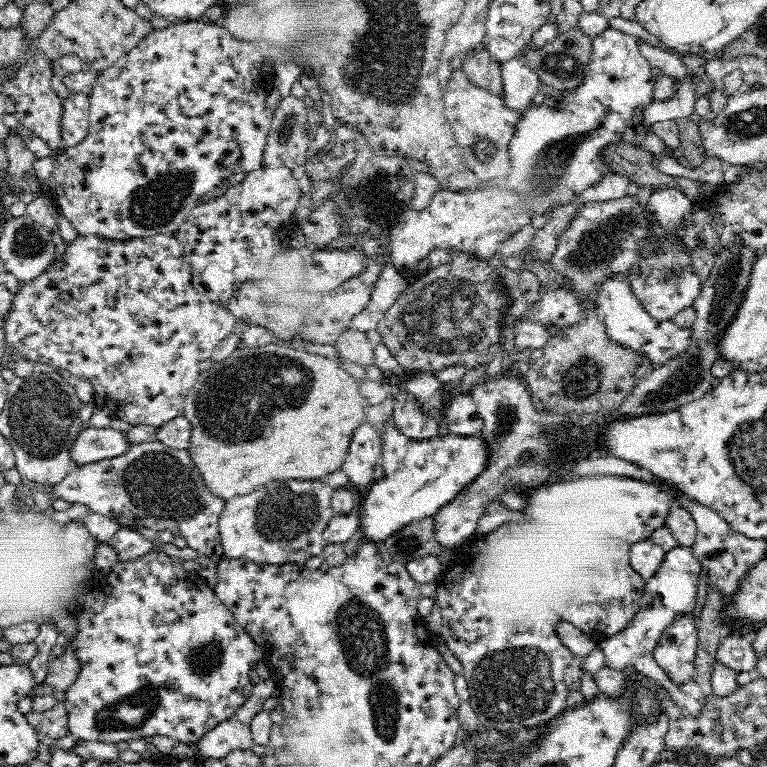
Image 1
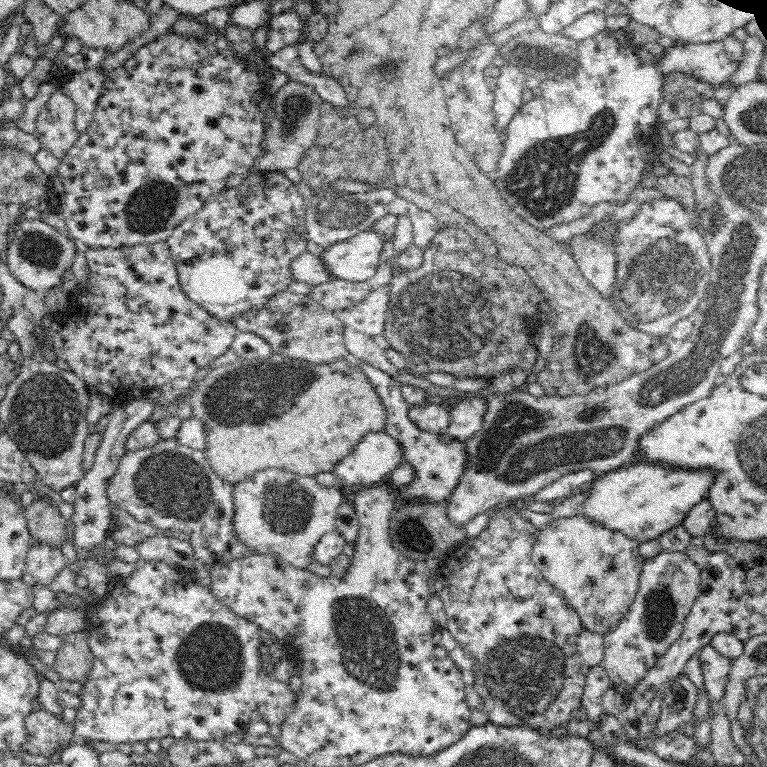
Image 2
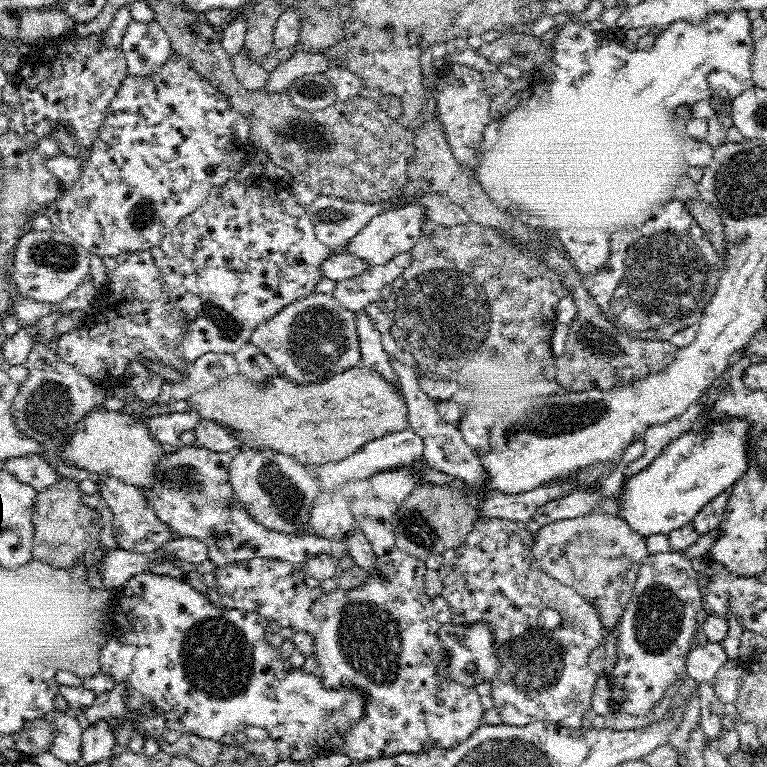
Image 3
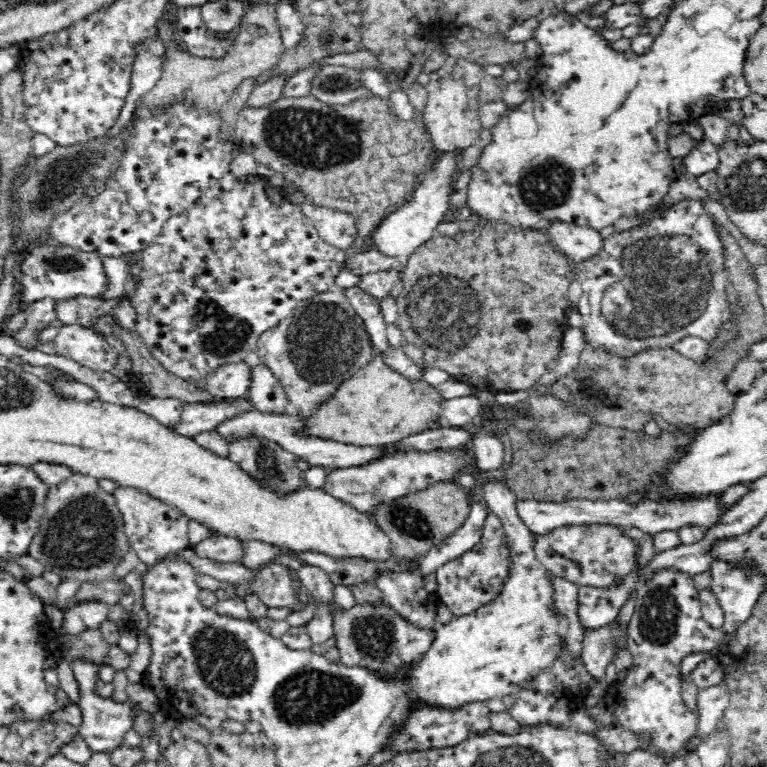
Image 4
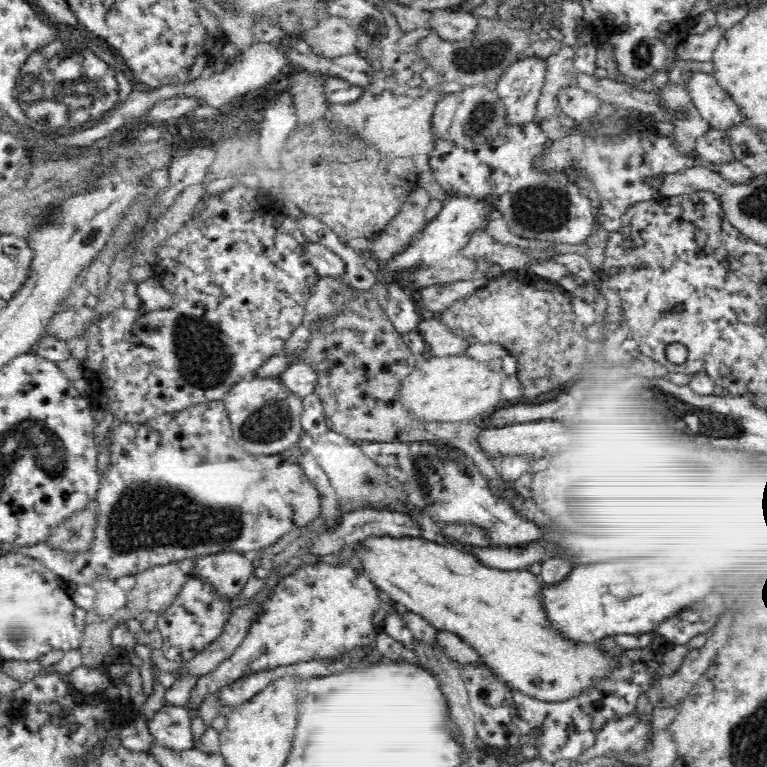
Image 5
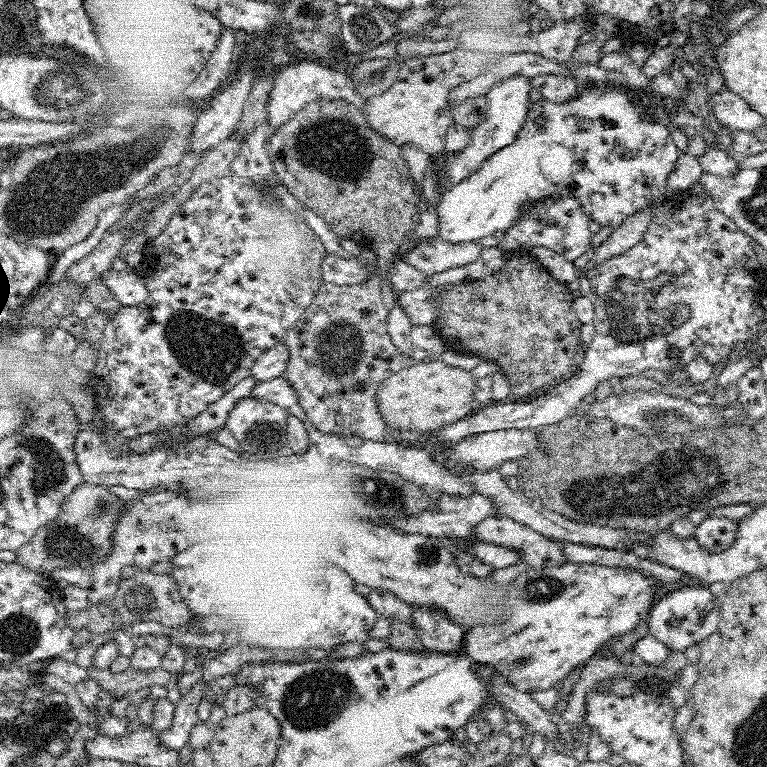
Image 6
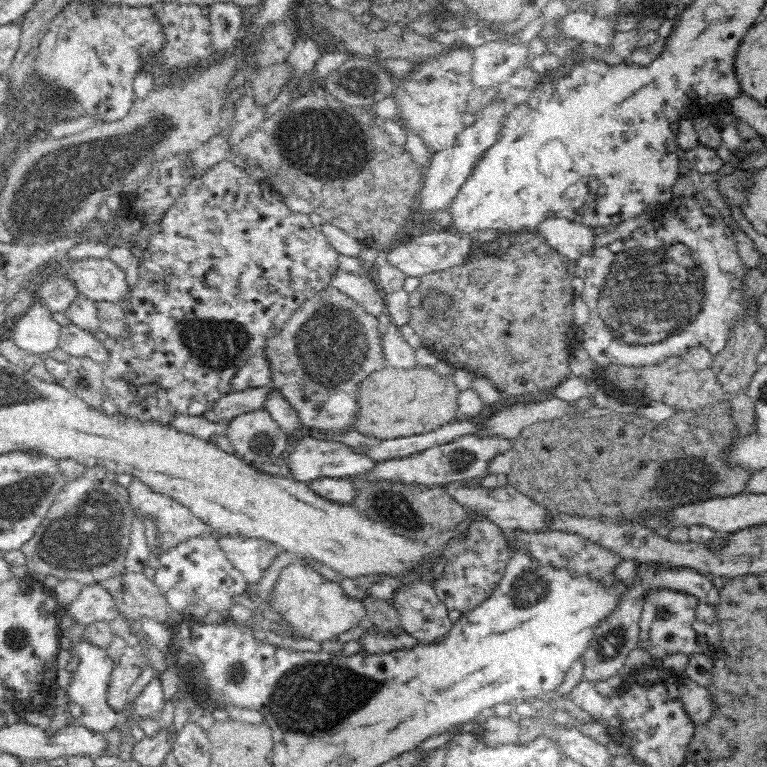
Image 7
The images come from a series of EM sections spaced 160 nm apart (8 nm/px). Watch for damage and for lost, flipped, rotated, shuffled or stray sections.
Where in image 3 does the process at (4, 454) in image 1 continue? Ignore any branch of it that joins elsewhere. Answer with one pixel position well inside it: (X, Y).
(36, 471)

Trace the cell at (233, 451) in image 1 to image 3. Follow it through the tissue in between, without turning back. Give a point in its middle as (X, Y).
(331, 421)

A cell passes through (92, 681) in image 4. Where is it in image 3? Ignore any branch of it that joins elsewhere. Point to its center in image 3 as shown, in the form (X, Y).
(99, 741)

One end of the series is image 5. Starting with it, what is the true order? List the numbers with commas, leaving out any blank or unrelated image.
5, 6, 7, 4, 3, 2, 1

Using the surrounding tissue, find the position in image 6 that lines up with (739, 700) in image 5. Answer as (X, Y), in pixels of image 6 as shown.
(739, 700)

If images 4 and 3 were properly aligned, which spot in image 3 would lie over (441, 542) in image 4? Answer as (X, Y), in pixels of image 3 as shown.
(441, 542)

